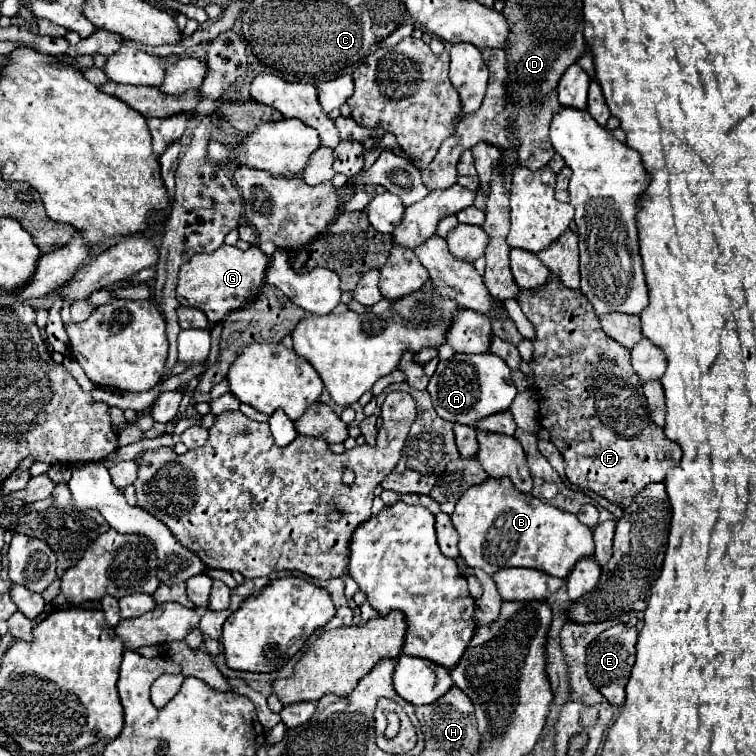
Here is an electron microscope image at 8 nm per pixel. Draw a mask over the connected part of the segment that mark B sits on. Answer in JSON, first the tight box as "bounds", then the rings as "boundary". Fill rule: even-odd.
{"bounds":[452,478,594,578],"boundary":[[[488,478],[484,484],[468,488],[454,508],[452,524],[460,534],[460,556],[464,562],[470,568],[482,568],[490,576],[500,568],[522,566],[568,578],[580,560],[594,558],[594,538],[588,526],[580,524],[574,514],[516,490],[510,478]],[[488,530],[490,554],[486,550]]]}

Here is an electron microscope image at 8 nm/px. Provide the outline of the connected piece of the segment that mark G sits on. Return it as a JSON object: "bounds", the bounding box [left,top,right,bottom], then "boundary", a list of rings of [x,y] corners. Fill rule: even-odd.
{"bounds":[176,244,268,324],"boundary":[[[222,244],[212,254],[196,254],[192,256],[178,272],[176,298],[182,306],[196,306],[204,310],[210,324],[222,322],[228,312],[246,306],[260,294],[264,286],[264,272],[268,268],[268,256],[258,248],[250,246],[246,252],[236,246]]]}

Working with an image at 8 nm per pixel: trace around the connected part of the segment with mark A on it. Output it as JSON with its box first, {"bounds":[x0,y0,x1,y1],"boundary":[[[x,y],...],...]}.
{"bounds":[428,352,516,426],"boundary":[[[484,352],[440,362],[434,376],[430,378],[428,392],[432,396],[434,410],[440,418],[474,426],[480,418],[508,410],[516,396],[516,386],[512,382],[510,368],[504,364],[504,360],[490,352]]]}

